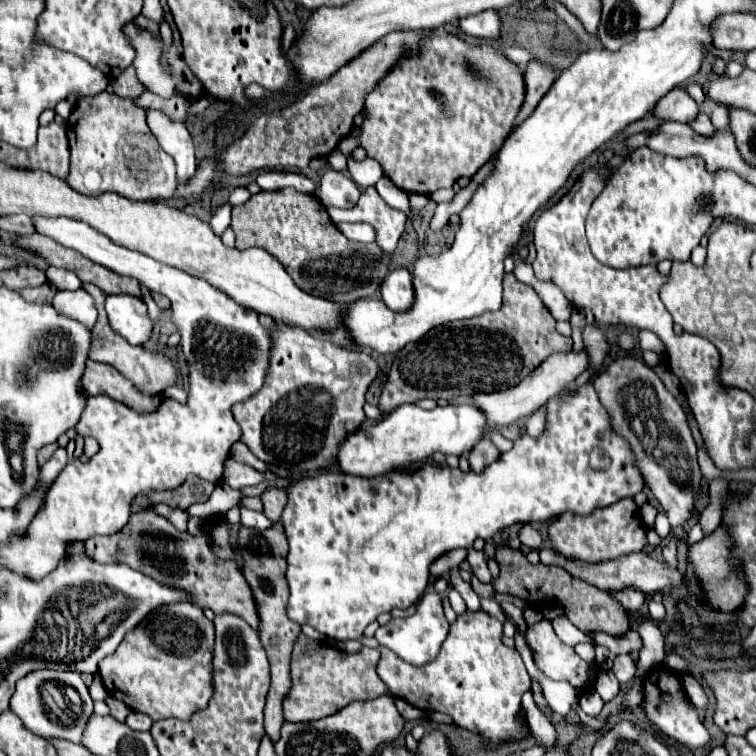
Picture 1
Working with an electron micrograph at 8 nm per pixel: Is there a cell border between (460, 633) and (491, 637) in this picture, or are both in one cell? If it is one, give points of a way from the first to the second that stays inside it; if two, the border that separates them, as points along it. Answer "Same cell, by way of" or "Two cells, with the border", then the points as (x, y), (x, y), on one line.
Same cell, by way of (487, 633)

